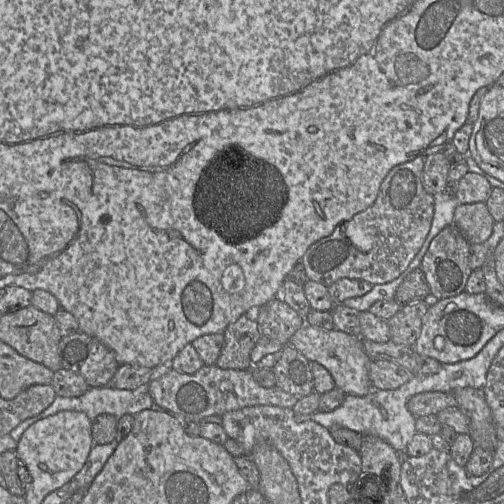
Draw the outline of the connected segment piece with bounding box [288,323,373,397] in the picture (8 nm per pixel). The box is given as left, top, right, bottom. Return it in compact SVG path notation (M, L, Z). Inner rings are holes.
M305 323L294 333L288 345L301 352L310 362L324 366L333 377L335 386L346 395L362 397L373 389L369 379L372 360L366 354L360 336L352 336L336 329L319 329Z

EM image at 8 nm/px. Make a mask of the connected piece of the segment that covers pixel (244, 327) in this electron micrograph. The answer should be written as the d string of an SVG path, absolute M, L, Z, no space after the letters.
M242 315L224 331L224 346L216 361L223 369L251 370L251 351L261 332L258 323Z

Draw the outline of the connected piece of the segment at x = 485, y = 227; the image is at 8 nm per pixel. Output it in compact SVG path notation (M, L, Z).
M486 203L459 204L454 211L454 224L469 244L482 244L493 232L494 219Z

